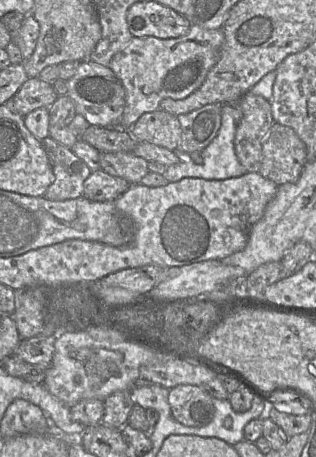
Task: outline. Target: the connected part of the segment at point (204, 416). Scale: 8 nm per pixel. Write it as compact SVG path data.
M178 385L169 390L168 400L173 417L185 426L203 427L208 425L214 417L213 397L200 386Z

